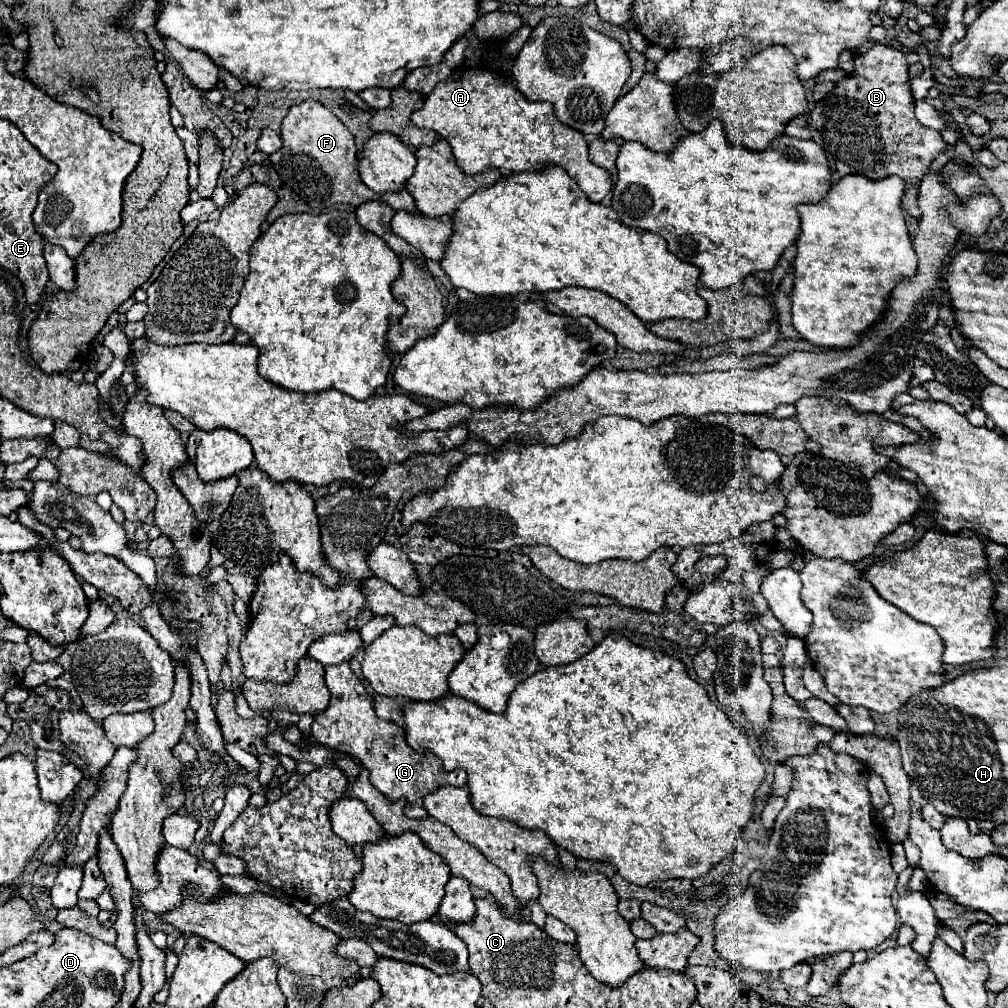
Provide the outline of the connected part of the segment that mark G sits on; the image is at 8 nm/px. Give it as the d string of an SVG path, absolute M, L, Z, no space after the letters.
M349 662L327 666L325 668L325 684L331 692L331 704L325 712L315 716L315 722L311 726L311 738L317 744L323 744L333 750L347 752L355 756L365 768L371 772L371 784L383 792L389 800L405 798L409 804L411 818L427 818L423 798L441 786L467 786L467 772L465 770L453 770L445 772L441 768L441 760L437 760L433 754L419 754L415 752L407 740L405 732L399 724L387 722L375 716L373 710L373 698L367 694L361 680L355 678L353 670L349 668Z

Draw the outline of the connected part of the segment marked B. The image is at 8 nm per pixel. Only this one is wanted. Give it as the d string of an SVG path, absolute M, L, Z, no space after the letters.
M873 44L865 54L859 54L855 58L855 70L835 84L835 88L815 104L811 112L811 126L821 134L823 146L827 152L835 158L837 174L843 178L847 174L861 174L867 178L885 178L885 176L899 176L905 182L905 194L903 194L903 208L909 216L919 218L921 212L917 208L917 190L927 174L927 168L931 160L947 146L945 140L937 130L925 128L915 118L915 98L911 94L911 76L909 76L909 64L905 62L905 54L897 48L885 46L885 44Z

